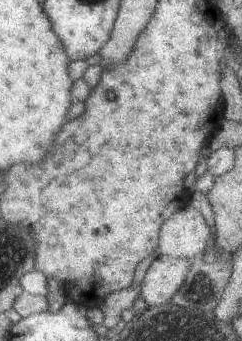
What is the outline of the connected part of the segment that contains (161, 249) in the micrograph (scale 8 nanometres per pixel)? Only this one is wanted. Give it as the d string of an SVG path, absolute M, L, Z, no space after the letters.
M186 205L160 227L155 255L192 261L206 251L212 236L210 219Z

